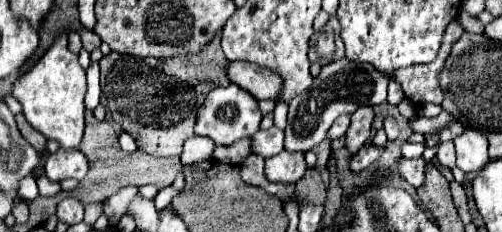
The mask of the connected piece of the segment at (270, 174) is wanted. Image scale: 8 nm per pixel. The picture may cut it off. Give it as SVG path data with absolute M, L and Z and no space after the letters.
M283 151L275 157L265 159L265 177L273 183L283 183L283 185L297 183L303 177L305 169L307 165L305 165L303 153Z

